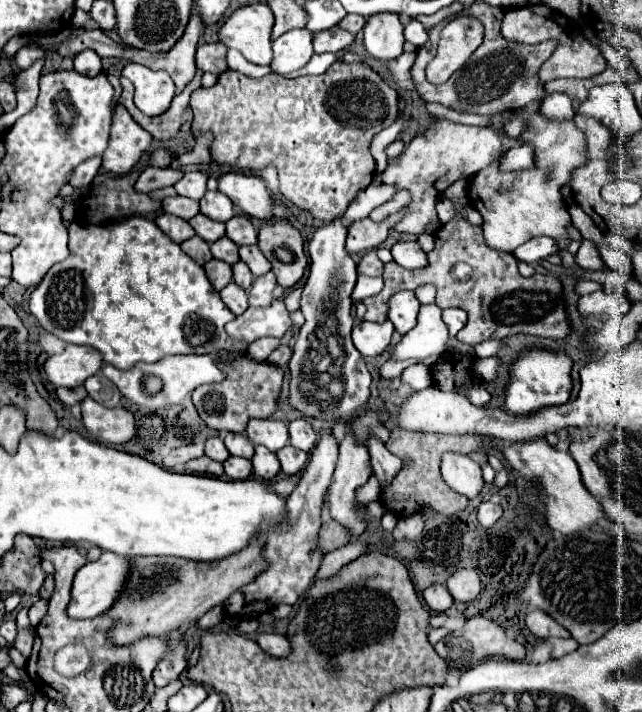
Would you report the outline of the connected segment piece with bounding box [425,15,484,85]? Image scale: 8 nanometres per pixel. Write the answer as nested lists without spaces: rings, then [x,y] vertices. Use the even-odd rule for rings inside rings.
[[[470,15],[452,19],[440,33],[438,53],[426,67],[426,79],[435,85],[445,83],[458,67],[478,49],[484,37],[484,25]]]

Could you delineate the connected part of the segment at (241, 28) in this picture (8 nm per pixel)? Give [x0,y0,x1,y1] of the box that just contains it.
[220,3,274,63]

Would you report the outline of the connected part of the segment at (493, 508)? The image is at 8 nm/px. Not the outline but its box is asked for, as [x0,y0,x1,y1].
[478,501,502,527]

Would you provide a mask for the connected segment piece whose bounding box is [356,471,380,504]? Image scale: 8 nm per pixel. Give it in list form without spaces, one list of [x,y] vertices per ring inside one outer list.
[[[372,471],[368,483],[356,490],[356,498],[360,503],[367,504],[368,502],[377,500],[379,493],[379,482]]]

